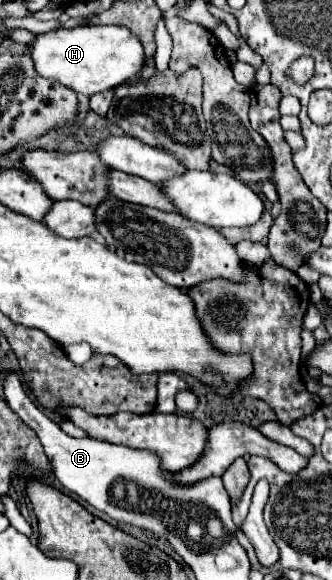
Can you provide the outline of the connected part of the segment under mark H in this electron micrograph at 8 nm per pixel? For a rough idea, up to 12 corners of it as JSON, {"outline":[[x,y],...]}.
{"outline":[[120,26],[34,36],[42,78],[86,96],[126,82],[144,62]]}

